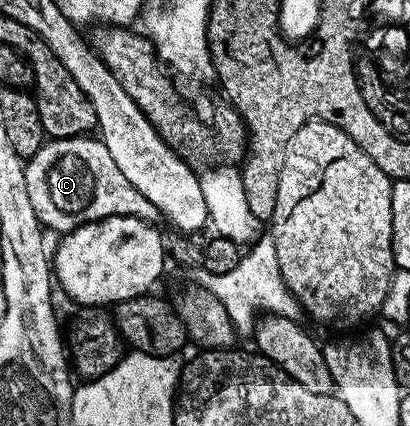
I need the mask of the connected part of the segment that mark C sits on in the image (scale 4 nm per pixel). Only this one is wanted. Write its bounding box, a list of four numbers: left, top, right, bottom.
[25,136,161,232]

